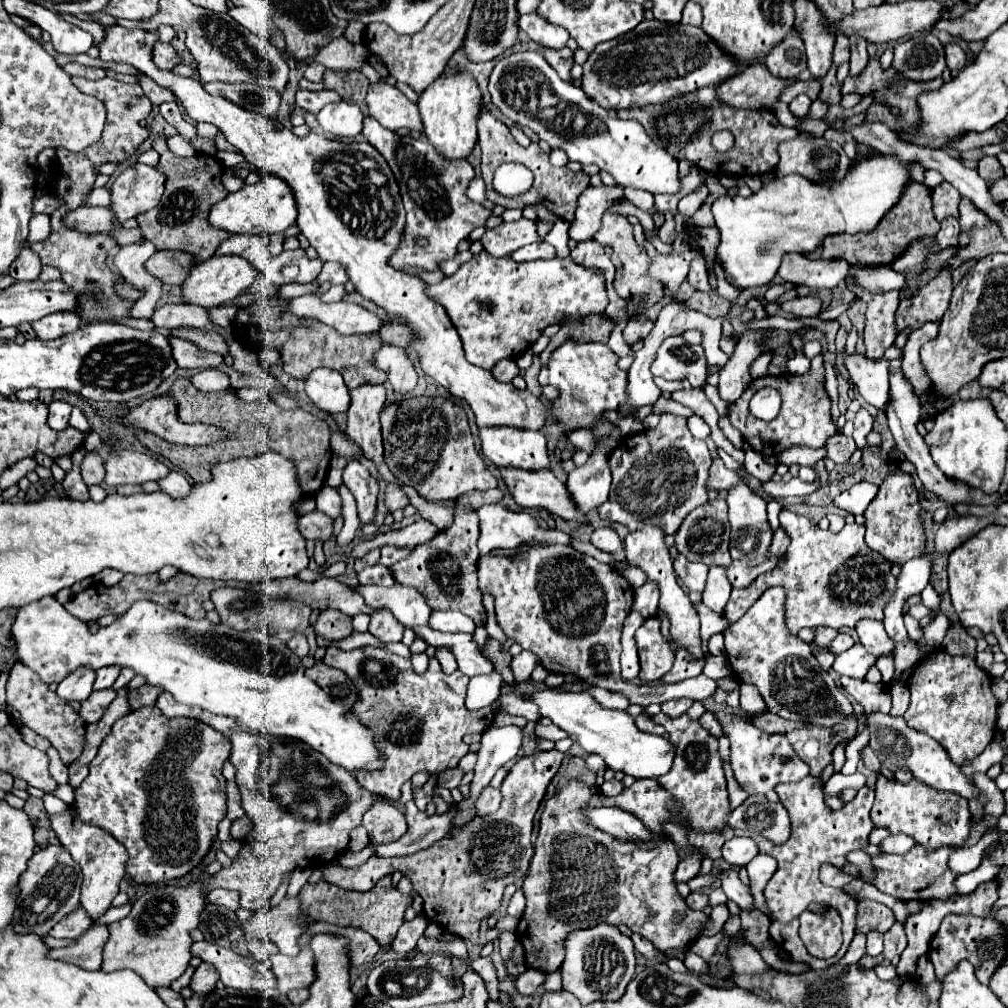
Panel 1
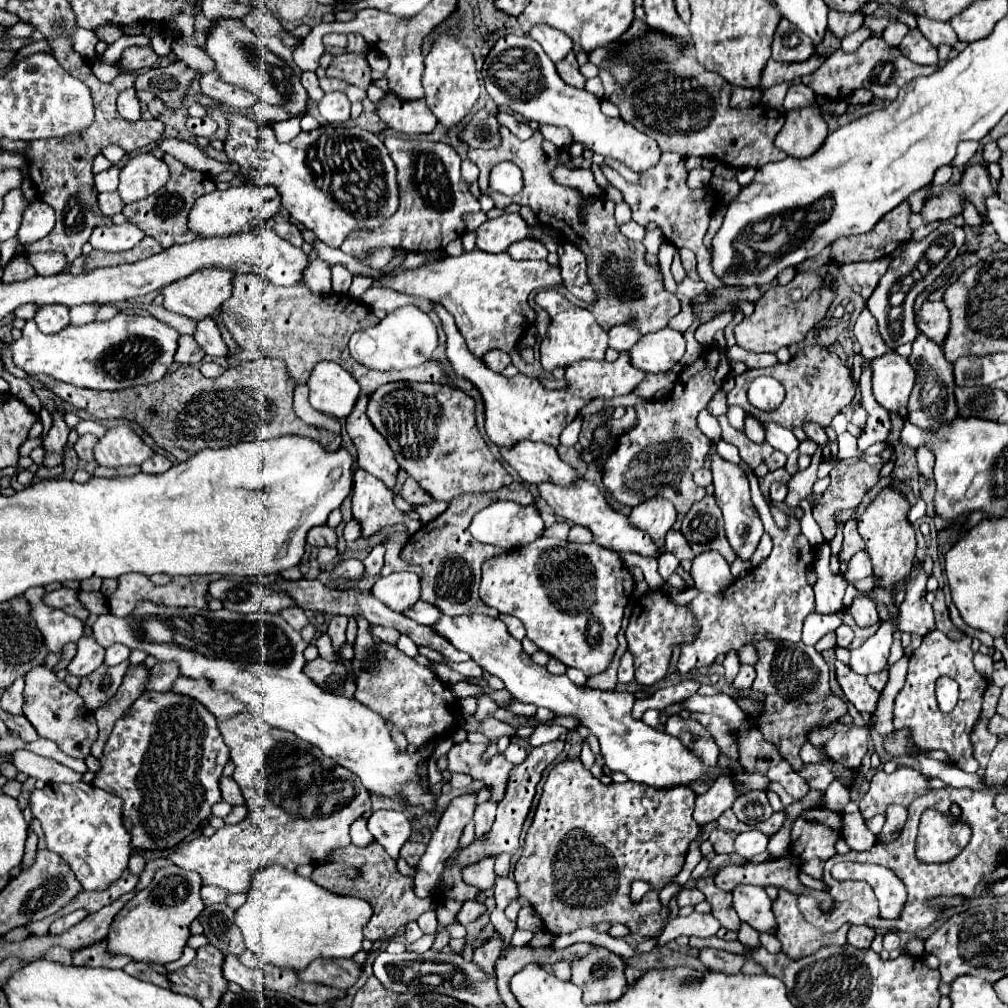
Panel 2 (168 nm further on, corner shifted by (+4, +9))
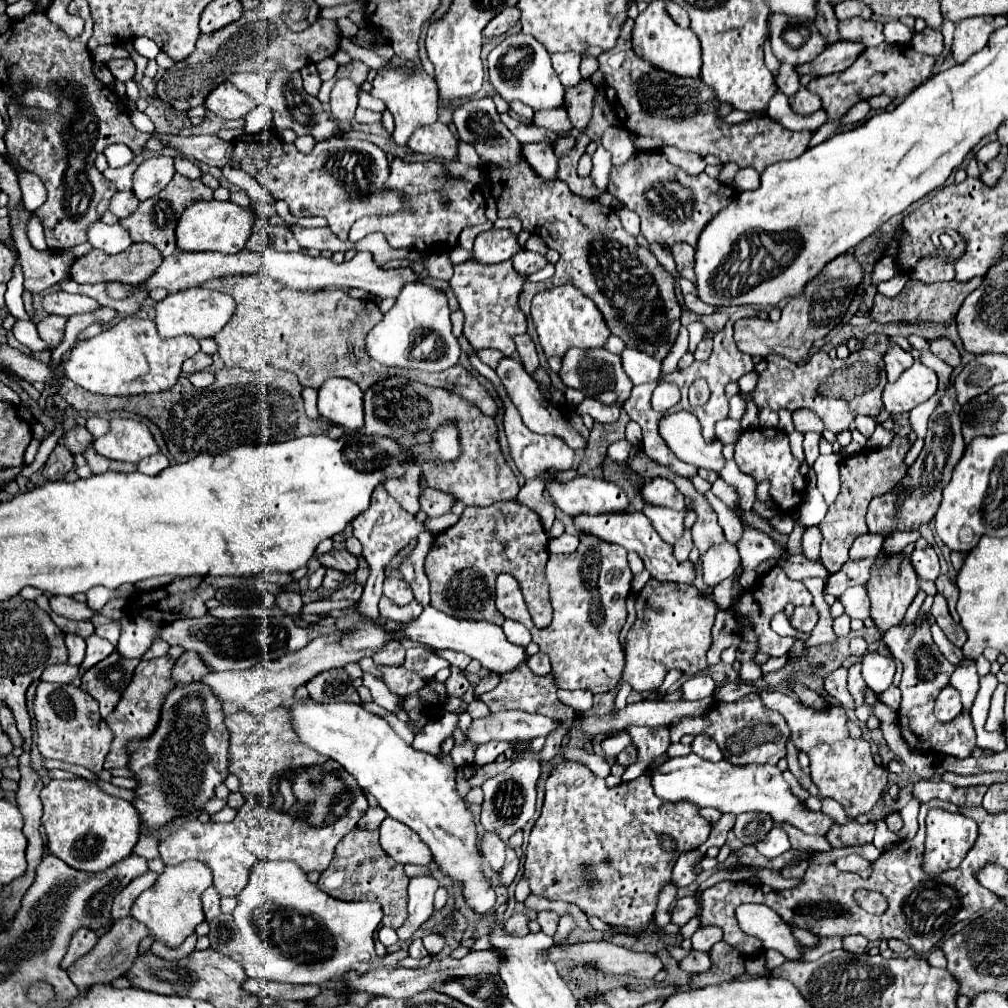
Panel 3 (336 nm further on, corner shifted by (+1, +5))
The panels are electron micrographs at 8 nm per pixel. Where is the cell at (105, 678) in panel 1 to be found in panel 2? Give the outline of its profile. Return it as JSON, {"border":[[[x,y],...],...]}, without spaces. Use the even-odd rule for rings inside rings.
{"border":[[[115,643],[105,653],[105,665],[117,665],[121,661],[127,661],[129,659],[129,653],[131,653],[129,647],[125,647],[123,643]]]}

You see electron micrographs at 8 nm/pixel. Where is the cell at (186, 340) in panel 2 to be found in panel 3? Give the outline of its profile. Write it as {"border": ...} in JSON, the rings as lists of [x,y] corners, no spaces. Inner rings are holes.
{"border":[[[198,351],[194,357],[190,357],[188,361],[184,361],[182,371],[184,373],[196,373],[196,371],[204,371],[210,365],[212,365],[212,357],[206,355],[206,353],[202,353],[202,351]]]}

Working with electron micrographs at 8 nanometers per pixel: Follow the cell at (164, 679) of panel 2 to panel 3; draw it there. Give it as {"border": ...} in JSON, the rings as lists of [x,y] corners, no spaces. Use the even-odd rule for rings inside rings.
{"border":[[[188,651],[188,653],[182,653],[176,665],[172,667],[172,681],[176,685],[188,685],[198,681],[206,673],[208,673],[208,667],[202,663],[202,659],[196,653]]]}

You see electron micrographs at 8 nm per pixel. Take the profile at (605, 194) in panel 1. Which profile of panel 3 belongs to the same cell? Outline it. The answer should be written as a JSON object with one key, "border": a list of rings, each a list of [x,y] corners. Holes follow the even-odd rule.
{"border":[[[528,143],[522,145],[524,157],[534,165],[534,171],[542,175],[544,179],[556,179],[558,177],[558,165],[556,155],[552,151],[552,145],[548,143]]]}

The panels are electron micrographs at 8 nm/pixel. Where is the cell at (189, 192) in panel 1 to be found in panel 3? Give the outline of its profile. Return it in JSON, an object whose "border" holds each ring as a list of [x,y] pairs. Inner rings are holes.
{"border":[[[176,173],[166,189],[162,189],[158,195],[146,199],[146,201],[142,201],[138,205],[138,209],[132,215],[124,217],[120,223],[130,233],[132,241],[136,241],[136,243],[138,241],[152,243],[152,245],[156,245],[160,249],[160,253],[164,257],[168,257],[168,255],[178,251],[178,245],[176,245],[176,225],[178,225],[180,215],[184,213],[184,209],[188,205],[192,205],[194,201],[200,201],[200,199],[212,199],[212,189],[206,187],[200,179],[188,179],[188,177],[180,175],[180,173]]]}

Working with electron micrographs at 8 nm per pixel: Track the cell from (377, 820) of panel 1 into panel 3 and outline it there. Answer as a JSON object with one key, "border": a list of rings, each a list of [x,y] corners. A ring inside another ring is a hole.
{"border":[[[386,817],[380,825],[380,845],[396,863],[414,863],[414,865],[428,865],[430,863],[430,849],[420,841],[420,835],[406,827],[392,817]]]}

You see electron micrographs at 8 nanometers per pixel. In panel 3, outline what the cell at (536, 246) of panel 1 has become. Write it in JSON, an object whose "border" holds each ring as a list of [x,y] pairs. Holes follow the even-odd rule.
{"border":[[[522,249],[520,253],[516,253],[516,255],[512,257],[512,263],[514,263],[514,269],[516,269],[518,273],[522,273],[522,275],[532,275],[532,273],[540,271],[548,261],[546,261],[546,257],[540,255],[540,253]]]}

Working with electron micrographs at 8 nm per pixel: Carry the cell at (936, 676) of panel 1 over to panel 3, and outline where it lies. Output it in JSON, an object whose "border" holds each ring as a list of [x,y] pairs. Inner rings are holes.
{"border":[[[924,623],[922,627],[914,627],[914,625],[892,627],[888,629],[888,633],[882,635],[882,641],[892,651],[892,655],[898,657],[904,665],[904,675],[900,681],[902,701],[898,707],[898,723],[900,723],[900,733],[908,743],[908,747],[930,755],[940,753],[958,759],[970,757],[972,749],[976,747],[976,733],[974,733],[970,713],[962,711],[960,717],[956,717],[956,721],[950,723],[940,723],[938,719],[934,719],[934,699],[938,691],[944,685],[948,685],[948,679],[956,671],[956,665],[952,665],[932,641],[928,623]]]}

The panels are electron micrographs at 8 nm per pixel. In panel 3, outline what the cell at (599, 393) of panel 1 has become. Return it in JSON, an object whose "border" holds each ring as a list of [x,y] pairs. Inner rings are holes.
{"border":[[[562,285],[562,287],[552,287],[552,289],[540,291],[532,299],[532,319],[536,325],[544,355],[548,359],[550,357],[562,359],[564,353],[572,347],[602,349],[604,341],[608,341],[608,337],[610,337],[610,331],[606,329],[606,323],[602,319],[602,313],[598,311],[598,307],[572,285]]]}

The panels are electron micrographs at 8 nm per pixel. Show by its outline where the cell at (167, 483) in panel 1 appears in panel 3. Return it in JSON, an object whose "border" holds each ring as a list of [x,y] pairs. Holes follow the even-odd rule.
{"border":[[[156,453],[156,455],[150,455],[146,459],[142,459],[138,463],[138,471],[140,473],[146,473],[146,475],[158,475],[160,471],[164,471],[168,467],[168,459],[166,455],[162,453]]]}

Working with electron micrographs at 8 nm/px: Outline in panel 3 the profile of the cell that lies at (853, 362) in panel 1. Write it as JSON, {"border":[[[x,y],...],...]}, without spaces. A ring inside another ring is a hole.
{"border":[[[914,361],[894,383],[886,383],[882,401],[890,415],[906,413],[918,403],[928,401],[938,389],[938,377],[932,369]]]}

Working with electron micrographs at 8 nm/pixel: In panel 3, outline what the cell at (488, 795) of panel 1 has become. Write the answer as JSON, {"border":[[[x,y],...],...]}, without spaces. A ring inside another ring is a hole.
{"border":[[[484,831],[482,841],[480,841],[480,853],[490,863],[494,873],[500,873],[500,869],[504,865],[504,859],[506,859],[504,841],[500,841],[500,837],[496,837],[494,833],[486,833]]]}

